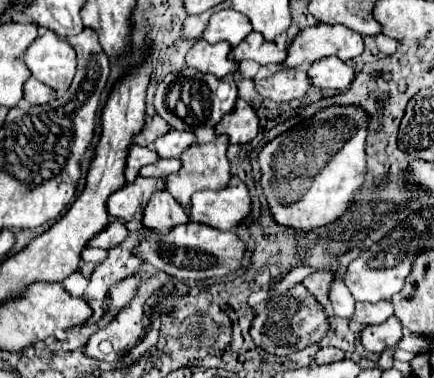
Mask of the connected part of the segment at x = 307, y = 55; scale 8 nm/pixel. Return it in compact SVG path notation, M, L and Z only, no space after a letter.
M318 23L300 31L300 35L290 43L288 57L284 61L286 67L310 65L324 57L338 57L342 61L350 61L358 57L364 49L362 37L344 25L324 25Z

